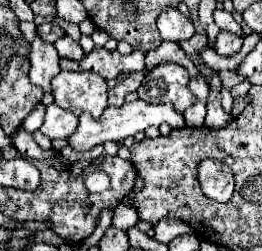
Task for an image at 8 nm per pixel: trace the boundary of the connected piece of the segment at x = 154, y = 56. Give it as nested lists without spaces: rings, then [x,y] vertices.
[[[163,42],[157,50],[151,50],[151,52],[145,54],[147,68],[155,68],[157,64],[163,64],[167,60],[177,60],[177,64],[183,66],[189,72],[189,78],[197,78],[199,76],[199,70],[195,68],[195,64],[189,60],[189,56],[175,42]]]

